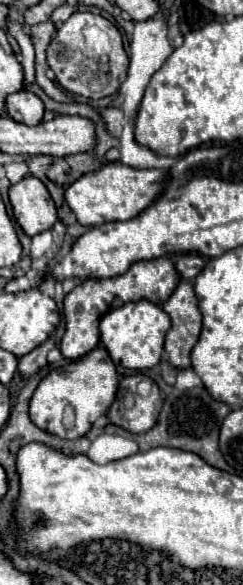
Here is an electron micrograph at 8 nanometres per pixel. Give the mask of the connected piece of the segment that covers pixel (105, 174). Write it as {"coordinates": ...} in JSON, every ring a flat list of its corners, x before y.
{"coordinates":[[115,161,73,181,65,191,65,201,75,213,77,221,85,227,97,227,107,221,127,221,155,201,157,193,163,189,165,177,165,169,133,169,121,161]]}

